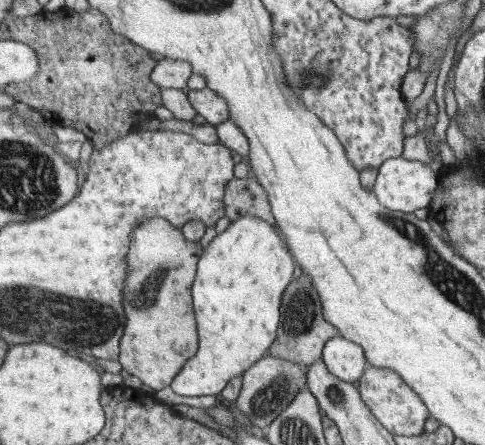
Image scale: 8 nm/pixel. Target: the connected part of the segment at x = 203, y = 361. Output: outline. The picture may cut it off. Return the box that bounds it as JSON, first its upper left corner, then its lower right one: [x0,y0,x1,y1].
[170,216,298,396]

